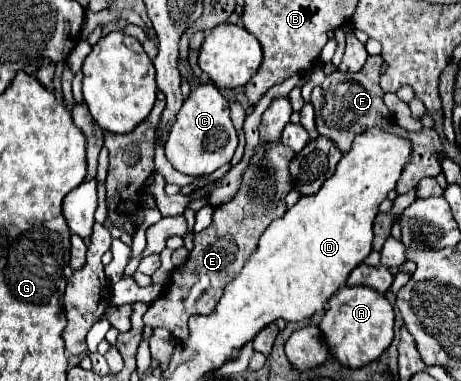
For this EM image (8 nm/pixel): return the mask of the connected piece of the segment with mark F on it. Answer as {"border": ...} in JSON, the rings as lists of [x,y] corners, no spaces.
{"border":[[[369,56],[365,66],[355,74],[341,74],[333,72],[325,78],[323,84],[315,86],[311,92],[311,104],[315,104],[315,120],[317,120],[317,132],[321,136],[327,136],[335,140],[335,144],[347,152],[353,138],[369,128],[375,126],[389,126],[393,124],[391,114],[383,102],[383,90],[379,86],[379,68],[383,58],[381,56]]]}

